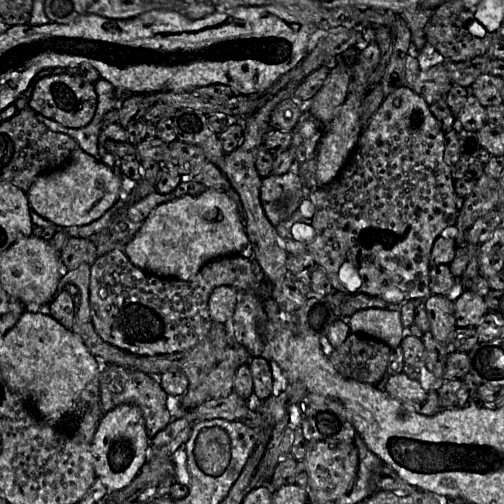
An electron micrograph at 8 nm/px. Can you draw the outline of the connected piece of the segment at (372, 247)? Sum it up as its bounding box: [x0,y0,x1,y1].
[306,86,465,305]

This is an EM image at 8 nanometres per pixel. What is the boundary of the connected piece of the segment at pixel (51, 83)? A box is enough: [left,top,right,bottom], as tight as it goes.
[28,74,97,129]

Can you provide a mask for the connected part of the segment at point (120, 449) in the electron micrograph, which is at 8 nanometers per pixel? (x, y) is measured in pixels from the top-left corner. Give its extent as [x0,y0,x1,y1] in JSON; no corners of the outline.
[91,404,148,493]

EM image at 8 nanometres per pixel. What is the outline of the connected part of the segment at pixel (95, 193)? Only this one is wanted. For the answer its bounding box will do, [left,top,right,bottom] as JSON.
[27,148,123,227]

